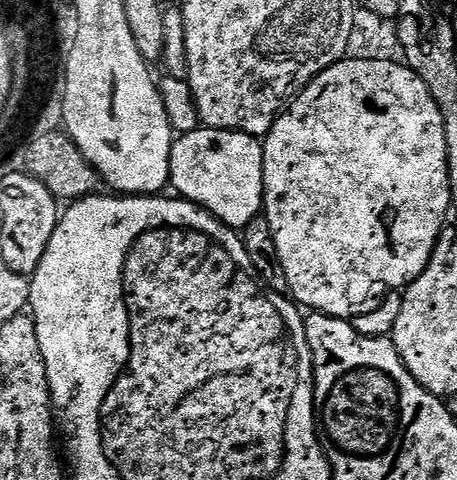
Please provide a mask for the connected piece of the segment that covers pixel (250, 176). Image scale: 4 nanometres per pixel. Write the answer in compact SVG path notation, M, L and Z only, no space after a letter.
M199 128L185 133L173 143L170 182L177 195L209 210L229 231L243 231L264 210L264 142L241 130Z

